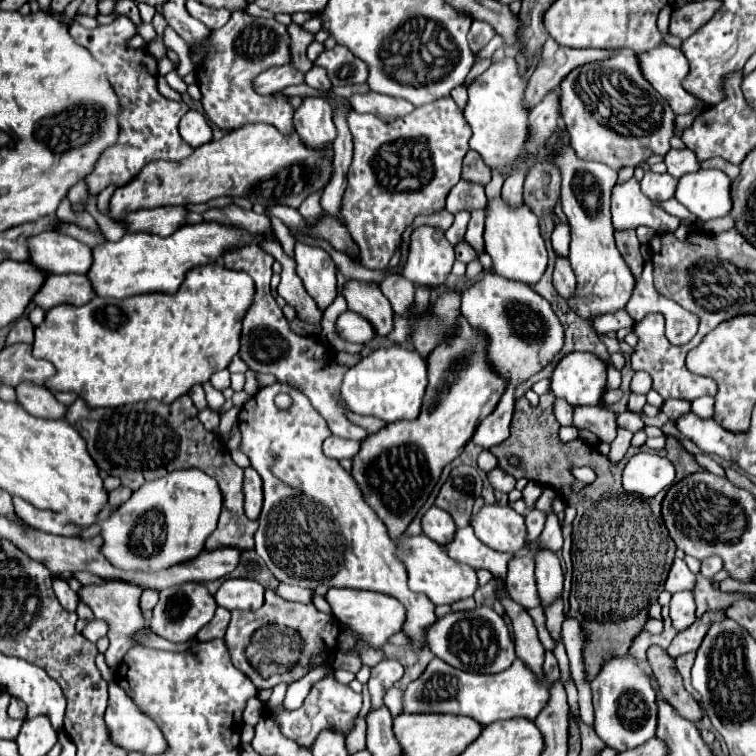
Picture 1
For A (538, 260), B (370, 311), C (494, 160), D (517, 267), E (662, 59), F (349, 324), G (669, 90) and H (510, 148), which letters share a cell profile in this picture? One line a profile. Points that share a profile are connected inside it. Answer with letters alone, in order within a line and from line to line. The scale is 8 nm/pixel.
A D
B
C H
E G
F

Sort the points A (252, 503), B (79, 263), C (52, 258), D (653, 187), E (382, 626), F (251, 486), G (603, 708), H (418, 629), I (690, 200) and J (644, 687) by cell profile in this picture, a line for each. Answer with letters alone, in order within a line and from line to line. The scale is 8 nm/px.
A F
B C
D
E
G J
H
I

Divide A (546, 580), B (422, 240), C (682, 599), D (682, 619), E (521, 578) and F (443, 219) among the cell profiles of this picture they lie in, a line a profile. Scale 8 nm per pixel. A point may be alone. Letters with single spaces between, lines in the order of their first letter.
A
B
C D
E
F

